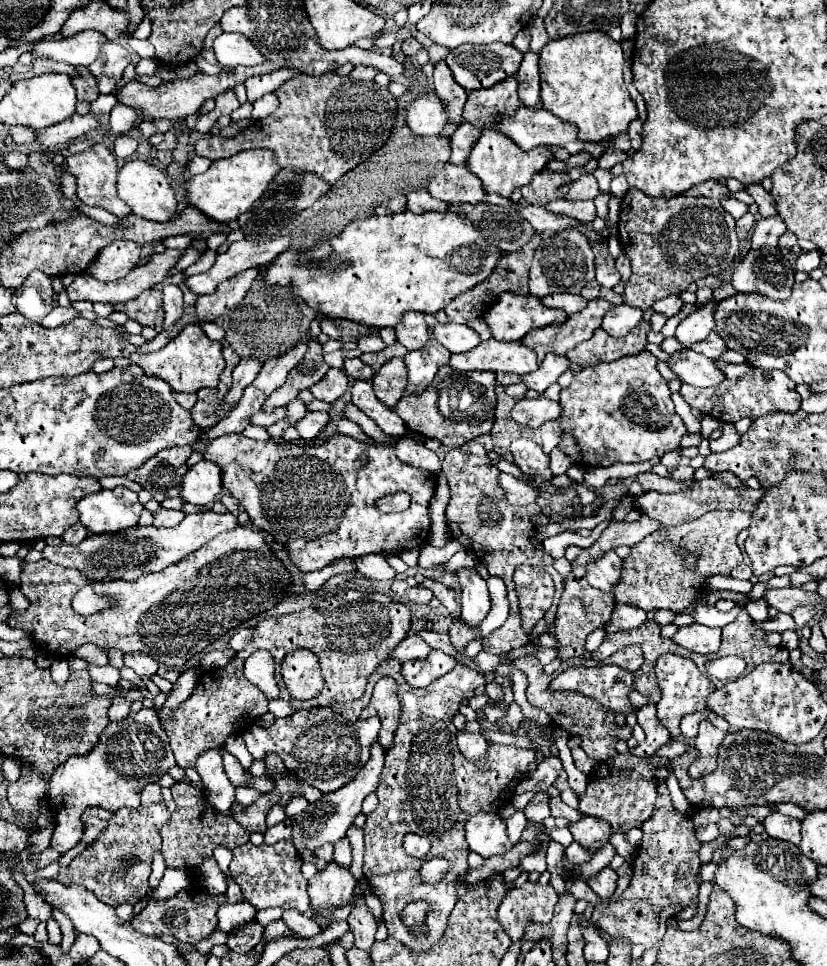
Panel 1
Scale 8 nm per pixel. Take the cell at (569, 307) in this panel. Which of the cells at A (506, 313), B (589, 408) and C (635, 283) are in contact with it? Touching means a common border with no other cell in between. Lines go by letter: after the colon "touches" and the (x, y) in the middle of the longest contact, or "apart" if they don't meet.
A: touches (553, 307)
B: apart
C: apart

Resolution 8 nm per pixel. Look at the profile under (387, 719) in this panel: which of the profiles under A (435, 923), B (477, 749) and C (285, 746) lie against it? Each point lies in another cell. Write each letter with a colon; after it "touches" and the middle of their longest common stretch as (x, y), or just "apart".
A: touches (399, 703)
B: apart
C: touches (380, 724)

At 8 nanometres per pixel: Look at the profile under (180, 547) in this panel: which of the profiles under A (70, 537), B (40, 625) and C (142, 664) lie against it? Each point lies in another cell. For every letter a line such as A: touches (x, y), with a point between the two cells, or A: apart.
A: touches (74, 544)
B: touches (176, 561)
C: apart

